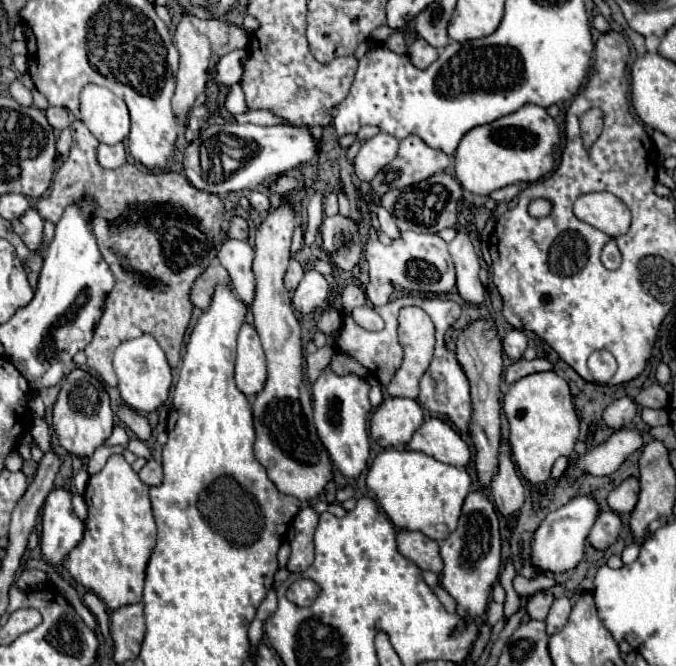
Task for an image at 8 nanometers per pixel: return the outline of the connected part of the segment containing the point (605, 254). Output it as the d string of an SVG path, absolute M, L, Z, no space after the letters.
M610 240L610 242L604 246L604 250L602 250L602 264L604 264L608 270L616 270L616 268L620 266L620 260L622 260L620 250L618 250L616 242Z

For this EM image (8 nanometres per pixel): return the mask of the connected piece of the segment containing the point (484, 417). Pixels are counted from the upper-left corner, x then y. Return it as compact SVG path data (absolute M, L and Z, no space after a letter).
M478 320L458 336L456 346L458 360L470 380L472 394L472 440L474 440L474 464L478 472L480 488L490 488L494 474L498 472L498 448L500 448L500 376L502 376L502 342L496 336L496 328L490 322Z

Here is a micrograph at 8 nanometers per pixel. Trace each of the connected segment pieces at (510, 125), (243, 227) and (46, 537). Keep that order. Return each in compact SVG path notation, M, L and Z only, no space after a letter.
M524 104L520 110L502 116L468 132L456 154L456 178L472 194L490 194L516 182L536 182L552 172L554 150L560 144L560 128L542 106Z
M240 216L232 218L228 236L230 236L230 238L238 238L238 240L246 240L246 238L248 238L248 224L246 224L246 220L240 218Z
M52 488L52 492L46 496L46 502L42 506L42 556L44 560L52 562L52 564L62 564L64 556L82 540L84 534L84 524L80 522L80 518L74 514L72 510L72 496L76 492L68 490L68 488Z

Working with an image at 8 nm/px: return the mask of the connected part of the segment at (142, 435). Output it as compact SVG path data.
M122 406L122 408L118 410L118 418L120 418L120 422L126 424L140 440L150 440L150 438L152 438L152 426L150 426L150 422L146 420L146 416L134 412L134 410L128 408L128 406Z

